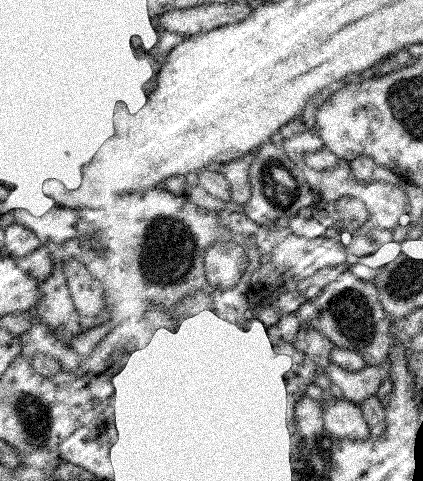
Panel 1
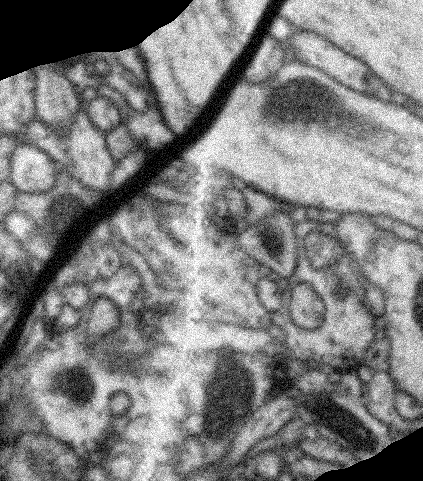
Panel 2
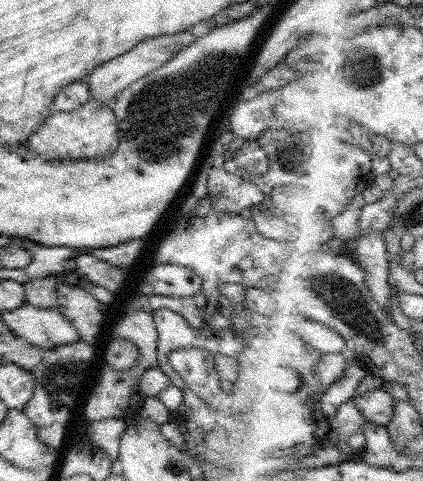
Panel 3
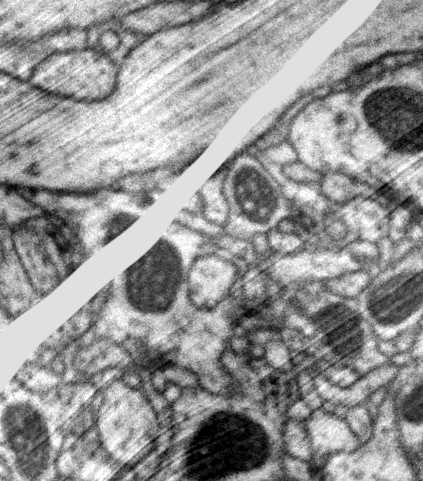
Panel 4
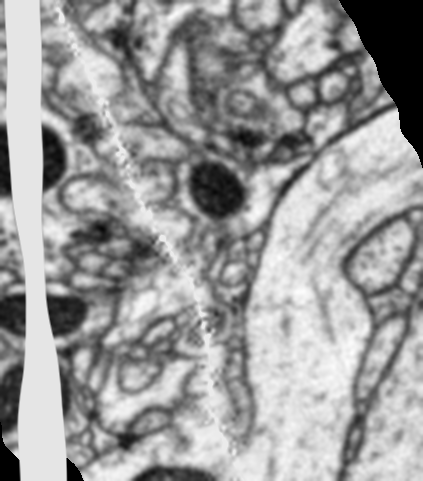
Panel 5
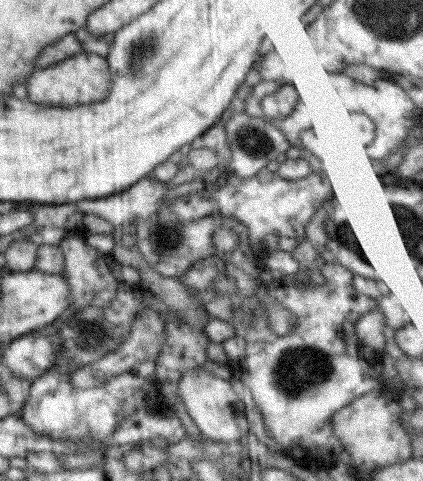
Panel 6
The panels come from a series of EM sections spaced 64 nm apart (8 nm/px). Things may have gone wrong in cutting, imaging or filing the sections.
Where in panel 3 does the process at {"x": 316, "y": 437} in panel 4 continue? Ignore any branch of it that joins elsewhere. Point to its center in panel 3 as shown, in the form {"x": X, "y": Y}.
{"x": 377, "y": 406}

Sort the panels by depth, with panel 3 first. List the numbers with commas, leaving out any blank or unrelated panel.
3, 2, 6, 5, 1, 4

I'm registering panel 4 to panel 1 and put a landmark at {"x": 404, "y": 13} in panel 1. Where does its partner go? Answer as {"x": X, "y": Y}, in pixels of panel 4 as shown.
{"x": 377, "y": 26}

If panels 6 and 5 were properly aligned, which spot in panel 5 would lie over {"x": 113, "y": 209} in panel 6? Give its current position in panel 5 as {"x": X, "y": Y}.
{"x": 275, "y": 178}

